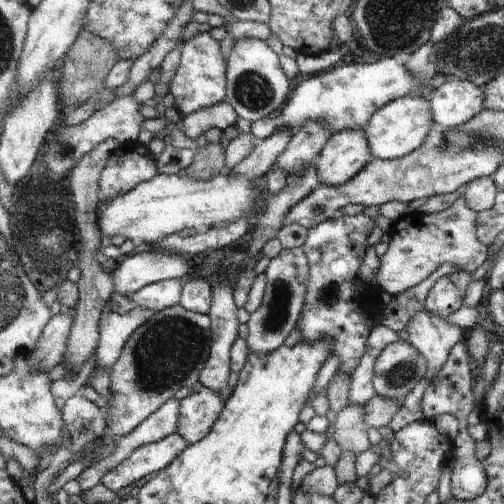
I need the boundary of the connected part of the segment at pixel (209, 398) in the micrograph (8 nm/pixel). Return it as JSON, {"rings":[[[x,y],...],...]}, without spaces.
{"rings":[[[200,384],[191,389],[191,394],[180,402],[181,417],[177,433],[188,444],[196,444],[209,433],[224,402]]]}

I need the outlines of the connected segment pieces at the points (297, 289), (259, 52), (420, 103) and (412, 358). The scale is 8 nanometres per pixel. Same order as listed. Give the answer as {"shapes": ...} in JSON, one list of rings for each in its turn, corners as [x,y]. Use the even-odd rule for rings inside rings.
{"shapes":[[[[299,247],[282,249],[271,259],[264,272],[265,282],[262,300],[258,309],[249,314],[247,338],[248,351],[254,354],[266,354],[283,345],[285,338],[296,324],[304,300],[307,283],[307,262]]],[[[255,38],[236,41],[227,56],[226,104],[235,115],[250,123],[266,118],[288,99],[289,79],[281,71],[278,56],[266,44]]],[[[408,95],[375,110],[361,132],[372,159],[392,160],[416,150],[433,124],[428,97]]],[[[396,341],[379,352],[373,373],[370,380],[374,395],[391,403],[401,403],[422,380],[424,361],[408,343]]]]}

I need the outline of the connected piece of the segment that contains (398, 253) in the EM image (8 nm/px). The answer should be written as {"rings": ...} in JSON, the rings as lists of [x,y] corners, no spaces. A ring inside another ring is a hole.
{"rings":[[[462,196],[441,212],[427,215],[409,212],[401,216],[389,228],[388,248],[379,258],[379,268],[373,278],[375,284],[371,287],[393,298],[425,280],[442,264],[451,264],[457,271],[474,272],[490,258],[488,247],[477,240],[476,217],[477,213],[466,206]]]}

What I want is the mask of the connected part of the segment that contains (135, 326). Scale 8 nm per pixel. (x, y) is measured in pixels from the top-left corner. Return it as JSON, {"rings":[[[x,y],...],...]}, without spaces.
{"rings":[[[137,308],[125,315],[112,311],[102,314],[98,325],[100,346],[96,351],[95,367],[104,368],[109,372],[119,361],[131,336],[158,312],[154,309]]]}

